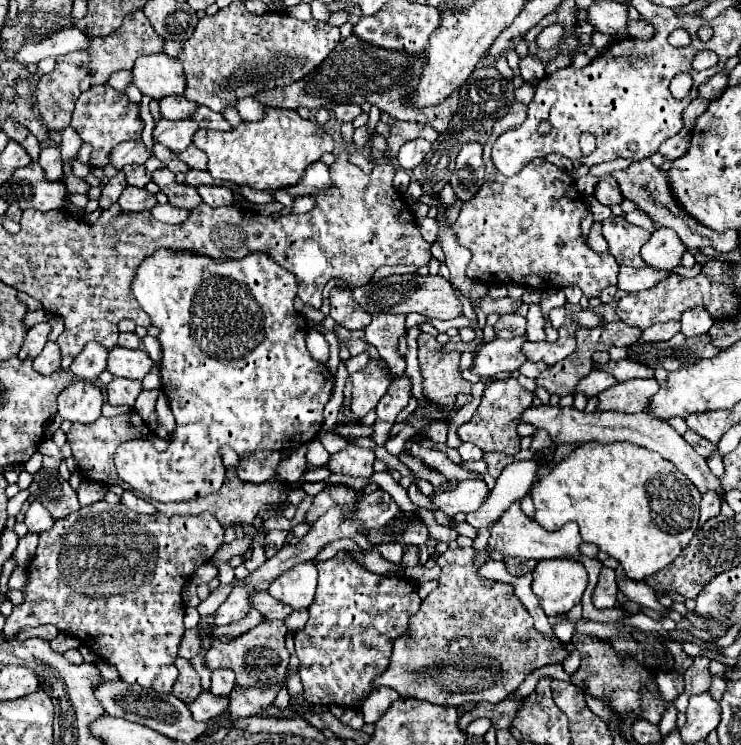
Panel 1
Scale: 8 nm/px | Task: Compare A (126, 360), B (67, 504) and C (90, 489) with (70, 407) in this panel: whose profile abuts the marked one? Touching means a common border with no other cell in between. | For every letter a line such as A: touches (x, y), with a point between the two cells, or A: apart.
A: apart
B: apart
C: apart

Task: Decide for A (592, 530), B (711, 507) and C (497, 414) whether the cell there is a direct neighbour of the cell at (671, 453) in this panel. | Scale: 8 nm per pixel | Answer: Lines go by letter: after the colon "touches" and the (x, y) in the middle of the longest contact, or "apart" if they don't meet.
A: touches (650, 451)
B: touches (711, 489)
C: touches (522, 412)

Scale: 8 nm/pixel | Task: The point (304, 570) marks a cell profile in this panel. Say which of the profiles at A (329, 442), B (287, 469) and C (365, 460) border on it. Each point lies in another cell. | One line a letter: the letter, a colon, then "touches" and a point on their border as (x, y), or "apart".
A: apart
B: apart
C: apart

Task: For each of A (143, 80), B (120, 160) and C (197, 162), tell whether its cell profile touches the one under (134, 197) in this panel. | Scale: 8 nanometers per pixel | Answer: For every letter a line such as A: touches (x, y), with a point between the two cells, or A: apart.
A: apart
B: apart
C: apart

